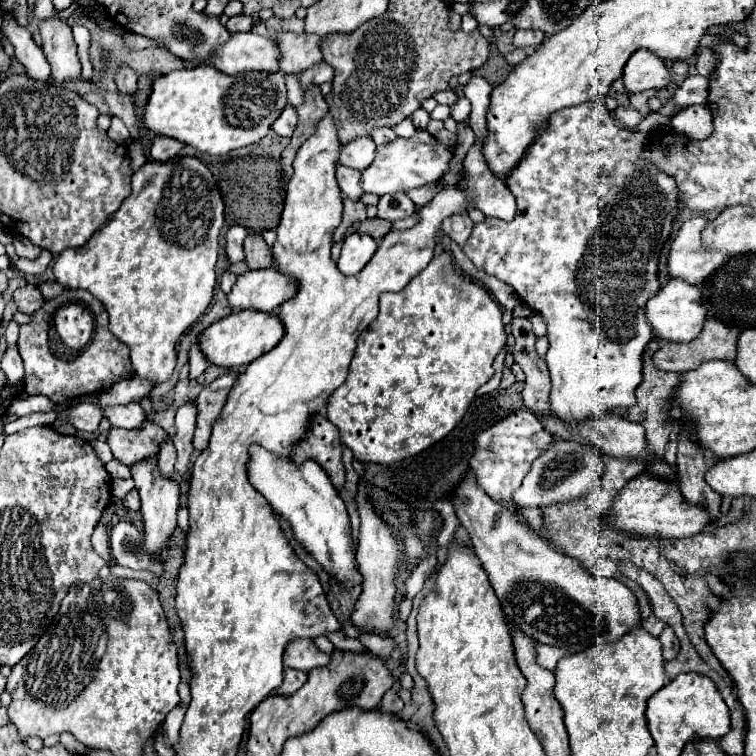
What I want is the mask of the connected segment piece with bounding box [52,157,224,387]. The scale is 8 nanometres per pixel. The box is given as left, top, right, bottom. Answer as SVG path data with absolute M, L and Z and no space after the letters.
M180 157L174 163L170 163L170 161L168 163L146 163L132 175L132 193L122 203L122 207L90 237L90 241L86 245L74 247L74 249L64 249L62 255L56 257L56 261L52 265L52 271L54 271L56 281L62 287L66 287L66 289L86 289L104 305L104 309L110 315L110 333L114 337L118 337L118 341L122 341L130 349L130 361L132 361L134 373L138 377L150 381L156 387L156 385L168 381L170 375L174 373L174 367L176 367L176 351L174 351L176 341L180 339L180 335L186 329L190 329L208 311L208 307L212 303L214 287L216 287L216 271L214 271L214 267L216 267L216 259L218 259L218 235L220 235L222 225L224 225L224 201L222 201L222 195L218 193L218 185L216 185L210 169L202 161L198 161L196 157Z

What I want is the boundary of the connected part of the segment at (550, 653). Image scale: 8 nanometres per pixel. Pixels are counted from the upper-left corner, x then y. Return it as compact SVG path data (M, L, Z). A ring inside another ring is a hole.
M536 645L538 649L538 665L542 665L544 669L550 669L554 671L554 667L558 665L558 661L564 657L564 649L558 649L558 647L550 647L550 645Z

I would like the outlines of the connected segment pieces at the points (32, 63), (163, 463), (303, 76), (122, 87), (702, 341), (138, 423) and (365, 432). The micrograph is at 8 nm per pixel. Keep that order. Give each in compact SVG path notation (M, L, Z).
M12 15L6 17L2 31L6 33L6 37L12 41L12 45L16 47L16 59L26 67L26 75L34 81L38 81L40 85L50 83L50 63L46 61L46 55L42 53L42 47L38 47L30 35L28 29L20 27Z
M168 439L162 445L160 453L158 453L158 471L162 475L166 475L166 477L172 477L172 473L174 473L174 461L176 461L176 449L174 449L172 441Z
M320 63L320 65L312 67L312 69L302 71L298 75L298 81L300 81L300 87L306 91L310 85L318 85L320 87L326 81L332 81L332 77L334 77L334 69L328 63Z
M120 65L118 71L116 71L116 77L114 77L118 91L126 93L126 95L132 95L136 91L136 79L138 79L136 71L130 69L128 65Z
M708 319L702 327L702 333L686 343L686 345L660 345L654 353L654 365L662 371L684 373L696 369L700 363L714 359L730 359L736 357L736 339L738 329L730 329L716 319Z
M138 403L104 409L104 417L110 419L112 427L122 427L122 429L140 429L148 421L144 409Z
M442 253L438 257L434 257L426 269L422 269L402 291L398 293L382 293L380 297L380 313L378 317L370 323L370 327L358 337L358 345L350 363L350 371L346 381L332 393L330 401L328 401L328 421L332 421L338 431L340 431L340 443L344 447L348 447L354 453L354 459L360 463L396 463L402 461L406 457L418 455L424 449L428 449L430 445L438 443L440 439L444 439L458 423L460 419L466 415L476 391L490 381L490 377L494 375L492 363L496 359L496 355L504 349L506 345L506 331L504 331L504 321L502 321L502 309L500 305L492 299L492 295L478 283L462 277L456 269L454 269L454 259L448 253Z

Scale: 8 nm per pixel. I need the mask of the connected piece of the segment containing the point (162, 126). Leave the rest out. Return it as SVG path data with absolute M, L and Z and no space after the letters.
M208 65L172 71L154 81L144 107L146 131L170 137L208 155L226 155L266 137L274 119L286 107L284 73L226 75Z

